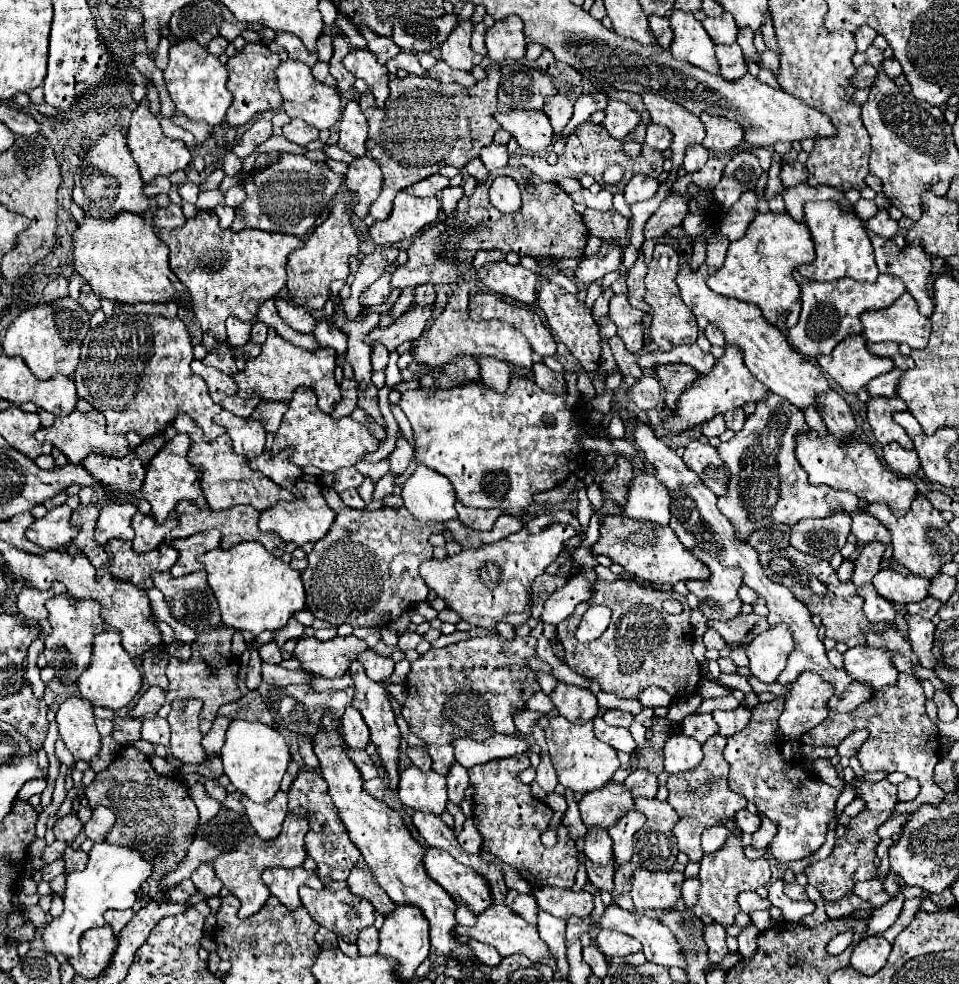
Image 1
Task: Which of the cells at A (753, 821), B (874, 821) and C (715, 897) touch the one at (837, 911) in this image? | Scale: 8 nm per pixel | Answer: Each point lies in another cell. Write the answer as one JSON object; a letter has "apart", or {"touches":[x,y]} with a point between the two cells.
{"A":"apart","B":{"touches":[839,899]},"C":"apart"}

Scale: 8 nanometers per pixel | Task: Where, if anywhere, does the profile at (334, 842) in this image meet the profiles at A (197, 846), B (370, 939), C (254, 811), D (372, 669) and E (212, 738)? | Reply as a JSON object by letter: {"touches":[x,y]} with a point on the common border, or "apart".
{"A":{"touches":[306,831]},"B":"apart","C":{"touches":[287,802]},"D":"apart","E":"apart"}

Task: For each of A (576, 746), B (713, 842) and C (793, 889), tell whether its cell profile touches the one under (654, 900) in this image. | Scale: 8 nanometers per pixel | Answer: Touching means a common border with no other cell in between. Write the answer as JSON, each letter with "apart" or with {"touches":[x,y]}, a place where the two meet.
{"A":"apart","B":"apart","C":"apart"}

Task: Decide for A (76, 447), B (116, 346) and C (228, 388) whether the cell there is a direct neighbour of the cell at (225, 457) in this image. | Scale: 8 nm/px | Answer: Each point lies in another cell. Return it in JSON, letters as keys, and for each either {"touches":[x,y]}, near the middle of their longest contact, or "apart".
{"A":"apart","B":{"touches":[197,425]},"C":"apart"}

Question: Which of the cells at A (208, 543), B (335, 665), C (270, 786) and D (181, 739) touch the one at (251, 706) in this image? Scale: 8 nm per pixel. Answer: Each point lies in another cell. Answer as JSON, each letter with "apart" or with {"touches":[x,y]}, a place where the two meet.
{"A":"apart","B":"apart","C":{"touches":[253,721]},"D":"apart"}

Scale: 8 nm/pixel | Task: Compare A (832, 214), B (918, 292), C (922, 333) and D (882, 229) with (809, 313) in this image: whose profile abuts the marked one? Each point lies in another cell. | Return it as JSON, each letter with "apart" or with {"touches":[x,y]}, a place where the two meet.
{"A":{"touches":[846,277]},"B":{"touches":[897,277]},"C":{"touches":[876,309]},"D":"apart"}

